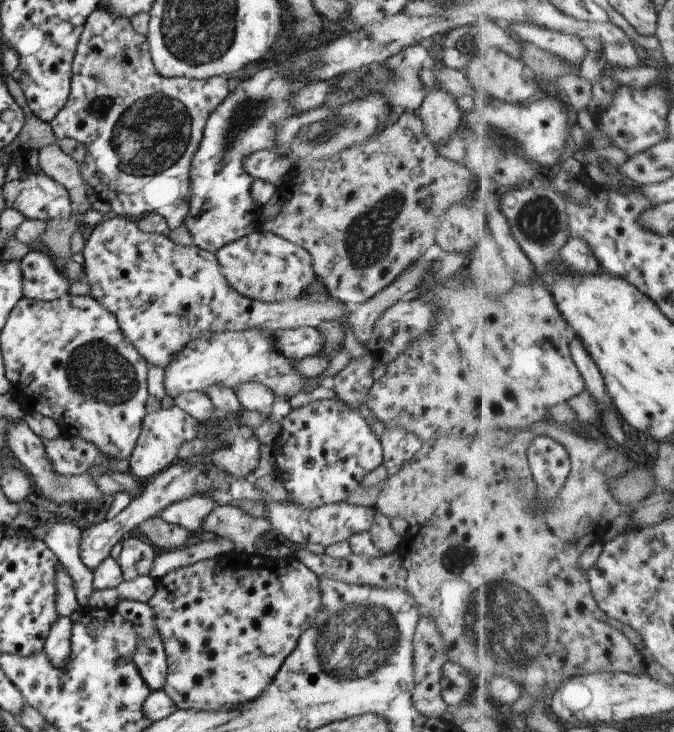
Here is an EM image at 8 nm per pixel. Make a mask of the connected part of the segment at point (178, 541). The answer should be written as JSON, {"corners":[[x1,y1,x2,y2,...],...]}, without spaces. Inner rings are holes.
{"corners":[[154,516,142,524,138,524,134,530,140,536,147,536,149,542,156,548,164,550,176,550,188,544,190,532,180,526,166,524,160,516]]}

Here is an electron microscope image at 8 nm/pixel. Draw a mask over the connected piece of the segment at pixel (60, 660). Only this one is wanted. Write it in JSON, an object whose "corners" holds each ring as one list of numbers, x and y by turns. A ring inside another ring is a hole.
{"corners":[[58,616,46,638,44,652,56,668,66,668,70,662,71,622,70,617]]}

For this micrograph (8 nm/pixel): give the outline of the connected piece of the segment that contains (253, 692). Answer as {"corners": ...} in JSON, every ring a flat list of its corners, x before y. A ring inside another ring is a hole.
{"corners":[[232,552,218,556,218,558,201,560,196,564,180,568,180,570,172,570,162,578,153,579,156,582,156,592,147,603,152,608,154,626,156,626,158,634,160,634,160,640,164,644,167,656,166,684,164,684,163,691,174,700,174,704,178,706,178,709,183,710,206,711,220,710,220,708,238,708,238,706,244,706,251,699,260,696,272,684,272,680,278,674,278,670,280,670,284,660,290,656,291,652,294,652,302,632,306,632,316,622,316,614,322,610,319,577,294,556,279,559,264,556,250,557,246,554]]}

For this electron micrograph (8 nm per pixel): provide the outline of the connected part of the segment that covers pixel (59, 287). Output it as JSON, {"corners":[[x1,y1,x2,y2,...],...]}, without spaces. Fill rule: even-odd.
{"corners":[[35,248,20,260,22,299,52,301,68,295,71,281,54,266,54,258]]}

